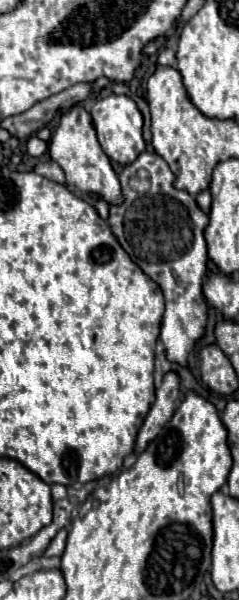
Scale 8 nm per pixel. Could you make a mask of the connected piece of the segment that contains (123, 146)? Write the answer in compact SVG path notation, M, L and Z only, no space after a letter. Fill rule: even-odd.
M112 94L104 100L98 100L92 110L90 110L92 118L94 118L94 126L98 132L98 140L102 150L108 154L110 160L118 162L120 166L126 166L130 162L136 160L136 156L146 148L144 138L142 138L142 112L136 106L136 102L126 96L126 94Z

